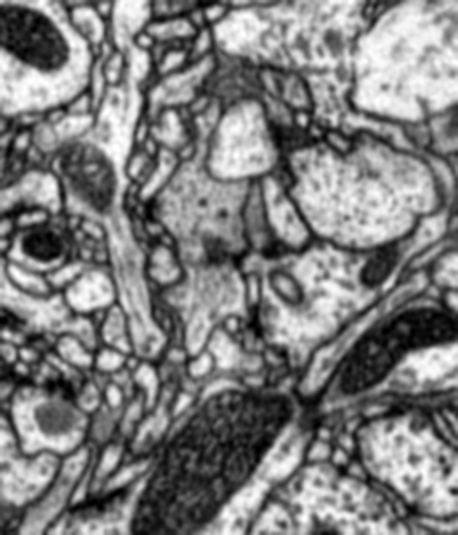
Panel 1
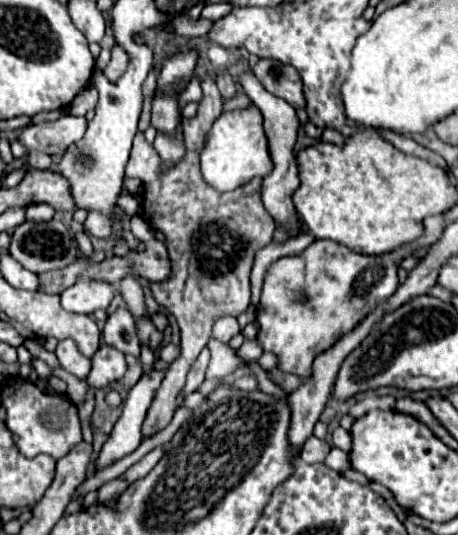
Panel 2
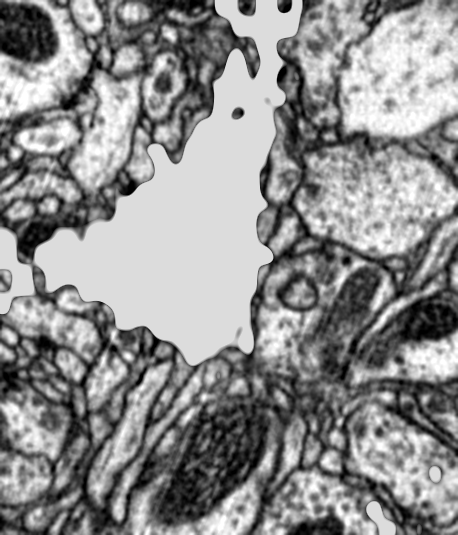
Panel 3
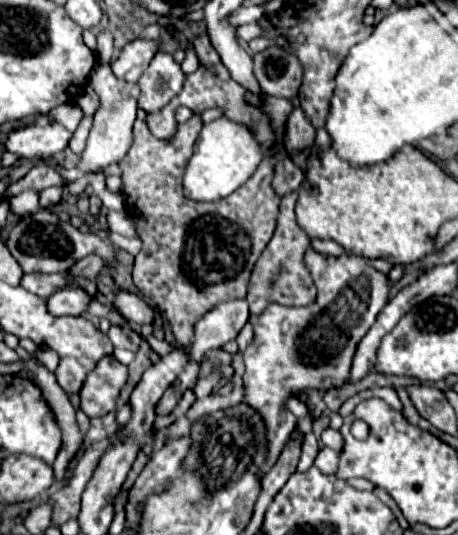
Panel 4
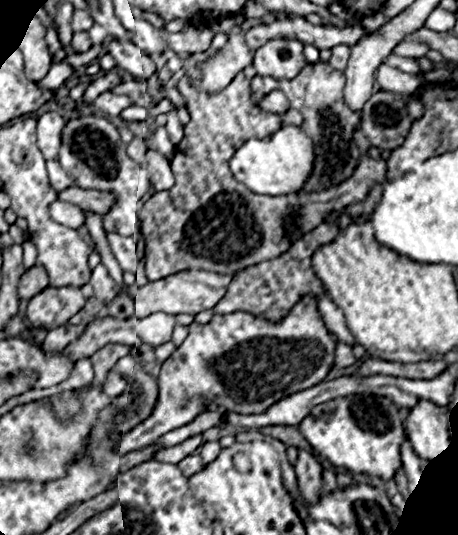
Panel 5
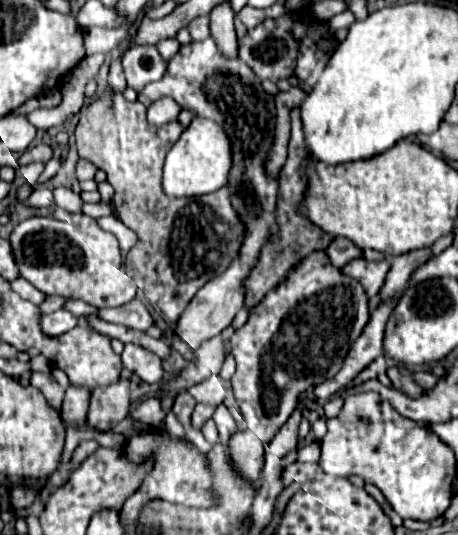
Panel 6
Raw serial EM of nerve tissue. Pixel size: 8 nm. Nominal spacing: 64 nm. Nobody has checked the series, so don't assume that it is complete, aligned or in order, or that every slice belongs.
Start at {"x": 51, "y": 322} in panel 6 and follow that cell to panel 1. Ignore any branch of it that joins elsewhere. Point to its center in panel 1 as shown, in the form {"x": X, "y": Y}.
{"x": 94, "y": 290}

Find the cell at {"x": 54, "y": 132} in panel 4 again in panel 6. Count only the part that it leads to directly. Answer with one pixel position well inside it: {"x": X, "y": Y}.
{"x": 13, "y": 133}

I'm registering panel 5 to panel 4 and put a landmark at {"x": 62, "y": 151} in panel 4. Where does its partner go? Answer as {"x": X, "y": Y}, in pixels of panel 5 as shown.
{"x": 161, "y": 62}

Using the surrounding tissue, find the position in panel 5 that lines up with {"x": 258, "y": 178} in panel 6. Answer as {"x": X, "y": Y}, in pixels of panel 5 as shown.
{"x": 306, "y": 212}

